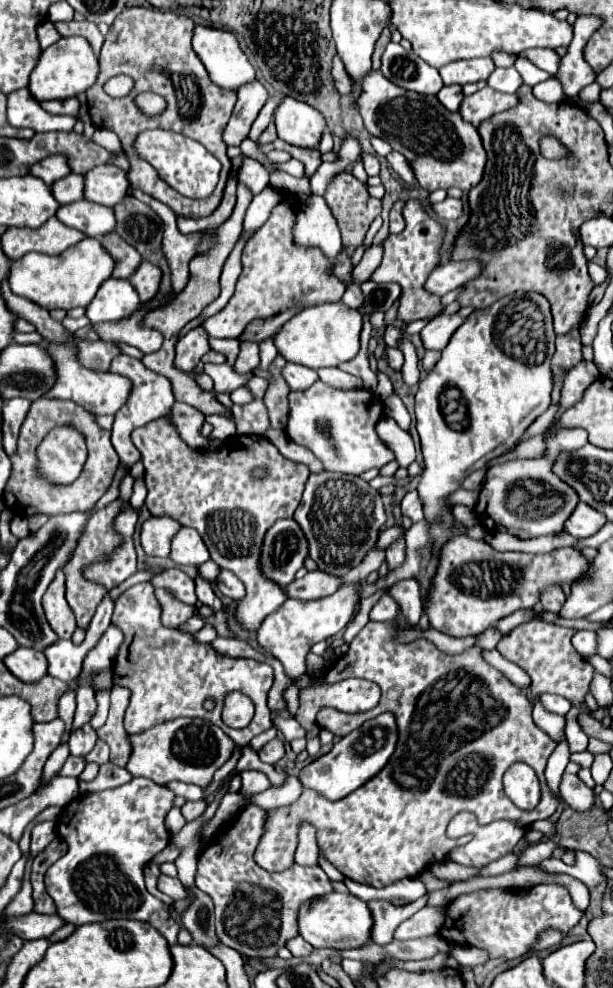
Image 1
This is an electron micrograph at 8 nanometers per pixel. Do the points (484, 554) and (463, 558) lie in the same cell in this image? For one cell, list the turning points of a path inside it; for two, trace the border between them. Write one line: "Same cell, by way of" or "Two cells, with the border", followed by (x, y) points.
Same cell, by way of (473, 558)

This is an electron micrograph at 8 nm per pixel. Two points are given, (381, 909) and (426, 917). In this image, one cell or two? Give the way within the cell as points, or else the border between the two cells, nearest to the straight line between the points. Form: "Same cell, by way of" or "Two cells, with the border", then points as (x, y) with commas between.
Two cells, with the border (394, 939), (397, 926), (401, 922), (408, 920), (426, 905)

